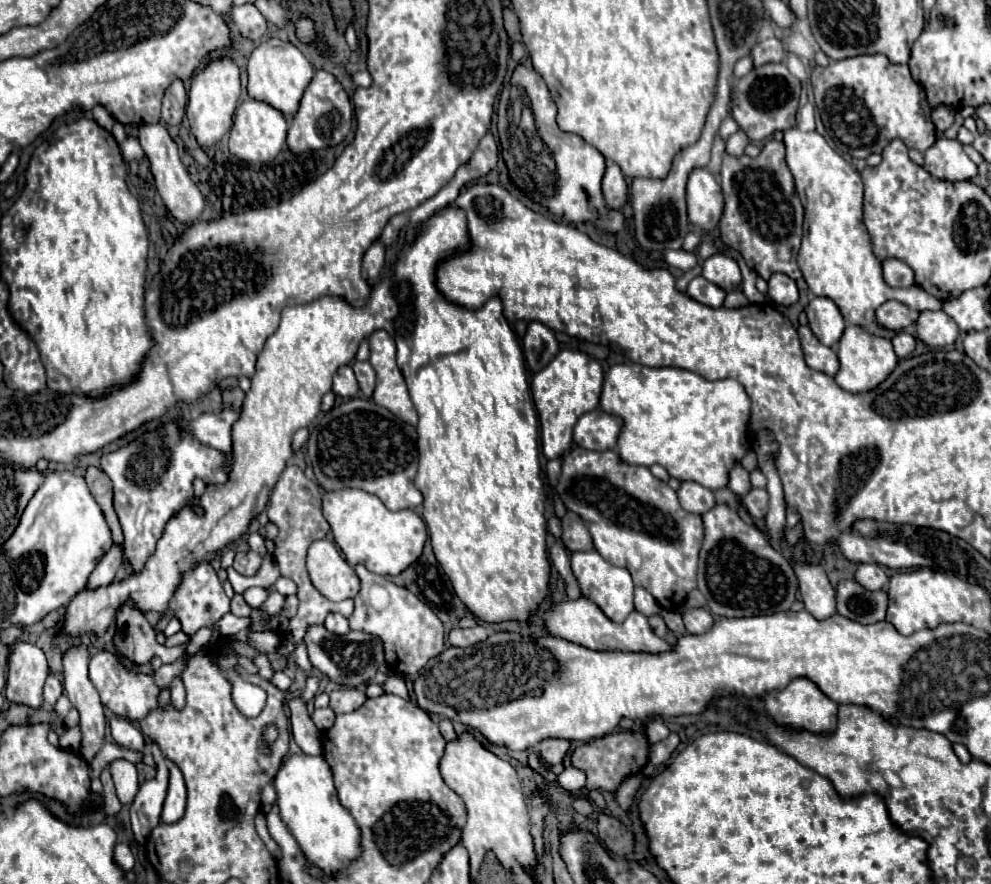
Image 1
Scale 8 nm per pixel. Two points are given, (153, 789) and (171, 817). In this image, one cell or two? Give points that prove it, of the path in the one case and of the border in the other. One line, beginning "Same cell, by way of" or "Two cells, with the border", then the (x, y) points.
Two cells, with the border (160, 822), (161, 811), (169, 788), (170, 773), (169, 766), (167, 765), (167, 763), (169, 762)

